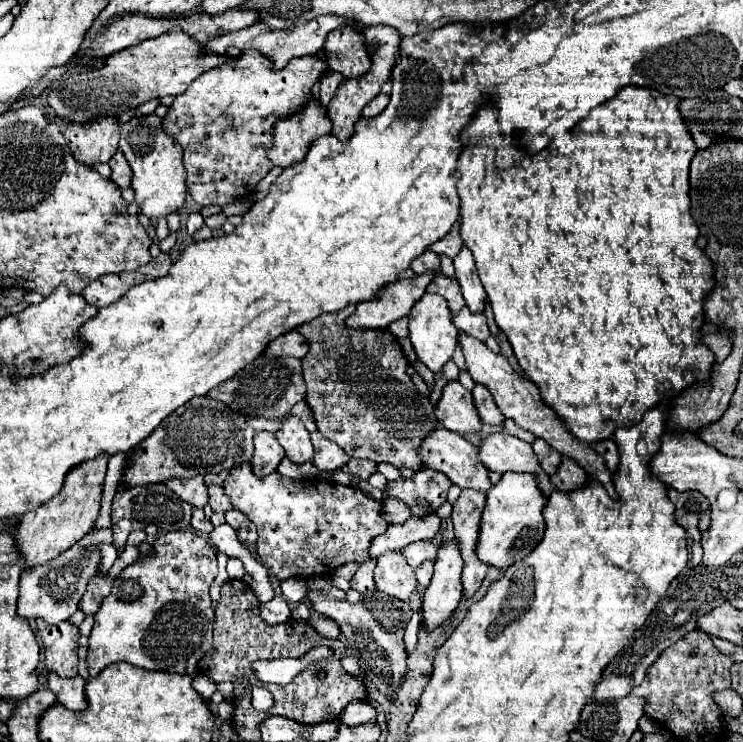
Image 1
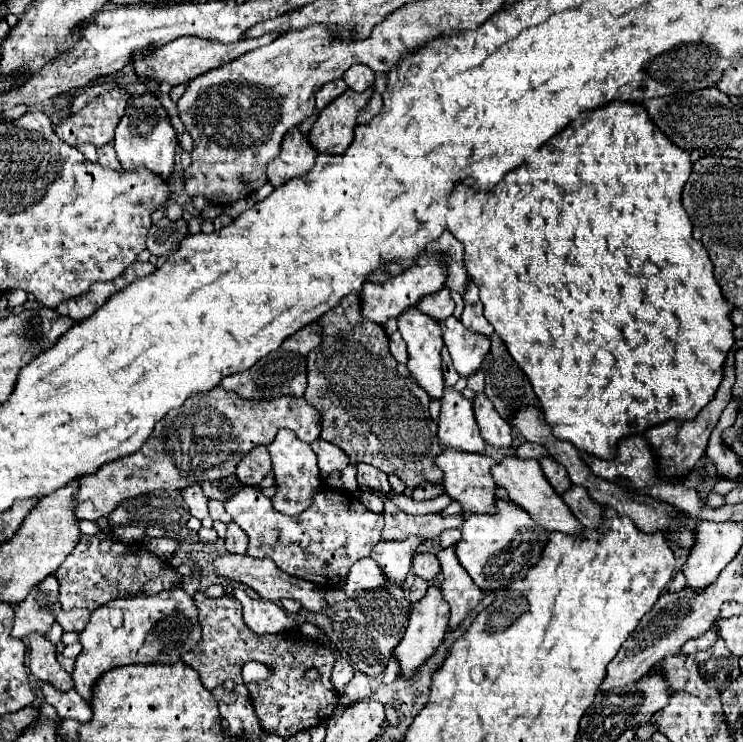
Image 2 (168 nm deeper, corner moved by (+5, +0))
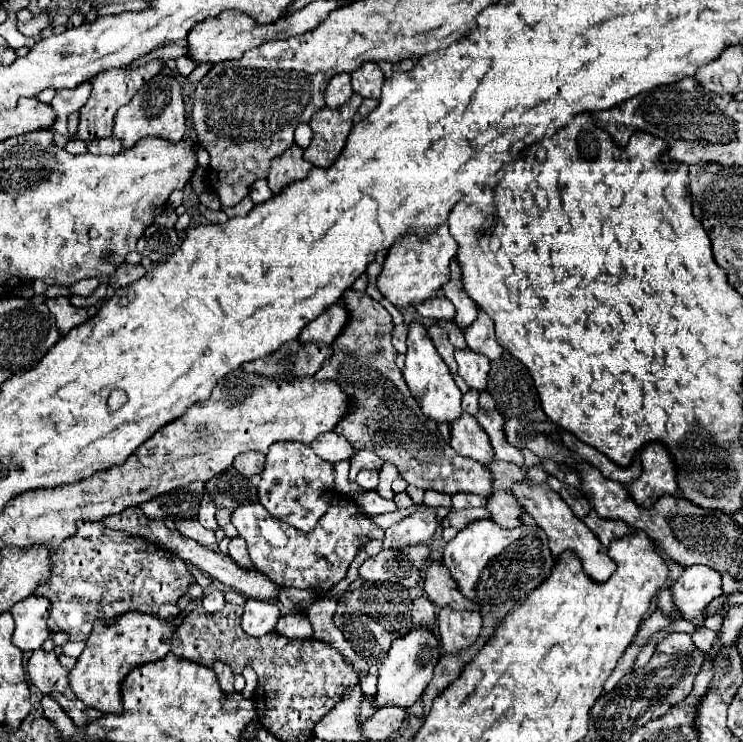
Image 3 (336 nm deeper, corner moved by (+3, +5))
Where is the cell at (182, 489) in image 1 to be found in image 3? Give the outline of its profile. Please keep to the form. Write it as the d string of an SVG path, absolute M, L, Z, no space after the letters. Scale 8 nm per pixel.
M205 493L203 501L201 501L201 509L199 509L199 523L201 523L205 529L211 529L211 531L217 531L217 529L219 529L219 525L217 525L217 521L215 521L215 511L217 511L217 507L213 505L211 497Z

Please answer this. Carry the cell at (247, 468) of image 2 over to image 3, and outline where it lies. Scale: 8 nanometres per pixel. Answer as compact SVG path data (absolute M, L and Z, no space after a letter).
M247 451L247 453L241 453L233 467L243 475L243 477L253 477L253 475L259 475L261 469L263 469L263 463L265 463L265 455L257 453L257 451Z

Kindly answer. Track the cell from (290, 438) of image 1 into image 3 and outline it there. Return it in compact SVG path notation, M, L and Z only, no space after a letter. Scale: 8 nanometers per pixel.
M275 443L271 445L261 481L257 485L259 503L269 511L271 517L285 521L287 525L309 533L315 529L317 521L327 513L333 497L337 495L333 465L319 459L309 445L303 443Z

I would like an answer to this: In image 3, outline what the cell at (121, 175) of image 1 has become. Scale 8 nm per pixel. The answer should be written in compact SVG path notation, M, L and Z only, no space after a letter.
M107 137L107 139L93 139L87 141L87 151L93 155L115 155L121 151L121 141L117 137Z

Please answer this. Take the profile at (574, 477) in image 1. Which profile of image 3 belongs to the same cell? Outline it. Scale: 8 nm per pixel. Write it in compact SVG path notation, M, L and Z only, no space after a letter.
M591 511L589 517L585 517L583 521L595 533L595 537L601 541L603 547L609 547L613 539L621 539L633 533L633 529L627 527L623 521L605 521L595 511Z

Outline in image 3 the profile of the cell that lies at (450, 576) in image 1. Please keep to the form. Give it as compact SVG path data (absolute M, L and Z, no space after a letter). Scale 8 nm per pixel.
M411 629L405 639L397 639L385 661L381 663L379 669L379 681L377 681L377 693L373 697L373 707L381 709L385 705L395 705L395 707L411 707L425 691L433 677L433 667L439 661L439 641L433 633L425 633L425 629Z

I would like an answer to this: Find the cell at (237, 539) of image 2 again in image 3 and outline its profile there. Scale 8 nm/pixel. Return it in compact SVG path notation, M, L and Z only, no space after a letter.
M235 537L231 539L229 543L229 557L241 567L241 569L253 569L253 561L249 559L249 553L247 553L247 545L241 537Z

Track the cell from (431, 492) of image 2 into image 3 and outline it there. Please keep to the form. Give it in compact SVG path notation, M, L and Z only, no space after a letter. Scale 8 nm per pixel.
M425 491L425 505L429 507L445 507L451 509L451 497L445 493L433 493L433 491Z

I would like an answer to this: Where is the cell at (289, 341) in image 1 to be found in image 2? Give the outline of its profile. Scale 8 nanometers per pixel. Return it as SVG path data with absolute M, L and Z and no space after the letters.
M313 322L313 324L309 324L309 326L297 330L295 336L289 336L289 338L281 344L281 348L283 348L283 350L289 350L289 352L297 352L297 354L301 354L301 356L307 356L307 354L319 344L319 338L321 338L321 334L319 334L319 324Z

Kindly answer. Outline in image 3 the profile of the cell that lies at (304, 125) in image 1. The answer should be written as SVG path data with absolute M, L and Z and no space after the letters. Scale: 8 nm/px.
M293 145L281 157L273 159L273 165L271 165L271 171L269 171L269 177L267 177L269 189L277 195L289 183L301 181L303 177L307 177L307 173L311 169L313 169L313 165L303 159L303 149Z

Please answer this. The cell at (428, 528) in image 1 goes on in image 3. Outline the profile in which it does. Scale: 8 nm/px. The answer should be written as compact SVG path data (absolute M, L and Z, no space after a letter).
M479 507L479 509L463 509L463 511L455 511L455 509L453 509L453 511L443 519L443 527L453 525L453 527L457 527L457 529L463 529L463 527L467 527L469 523L479 521L479 519L491 519L491 517L489 517L489 509L483 509L483 507Z

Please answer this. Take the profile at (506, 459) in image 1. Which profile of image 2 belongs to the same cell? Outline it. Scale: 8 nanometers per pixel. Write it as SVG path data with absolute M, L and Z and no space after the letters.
M505 456L491 468L491 476L499 486L503 486L509 492L509 498L513 498L513 502L523 506L531 514L531 518L535 518L535 522L539 522L543 528L559 530L565 534L581 532L579 520L571 514L571 510L567 510L567 504L561 500L561 496L547 482L537 460L531 460L531 458L521 460L517 456Z

